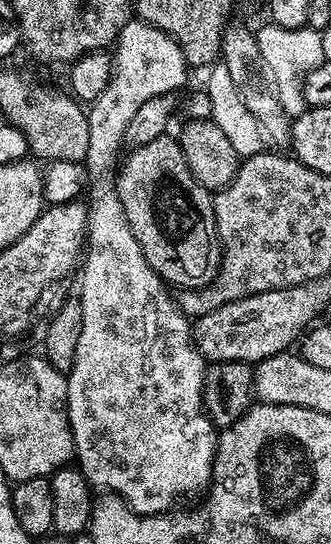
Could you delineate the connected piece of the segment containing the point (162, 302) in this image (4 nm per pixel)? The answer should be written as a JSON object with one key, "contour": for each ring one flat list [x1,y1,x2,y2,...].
{"contour":[[132,19,127,22,127,26,123,28,120,33,118,39,115,41,113,46,113,60,111,62,111,78,108,81,108,86,105,87,100,97,96,101,90,102,89,108,86,110,87,114,87,122,89,123,89,151,87,152,87,159,85,162,85,166,87,168,87,181,86,181,86,193,85,193,85,204,87,207,87,239,85,242,85,256,81,261,81,273,83,269,83,286,80,287,79,293,77,293,77,299,81,303,81,339,77,339,77,351,73,355,73,363,71,364,71,368,69,372,66,374,65,380,67,383,67,400,65,402,65,412,67,414,67,422,69,423,69,427,71,428,71,434,73,435,73,443,75,444,75,455,74,460,77,462,77,468,79,468,82,473,85,475,85,479,87,480,87,484,91,486,92,490,95,491,106,491,108,493,114,493,116,497,122,497,123,502,130,507,131,510,135,513,139,513,143,517,148,517,149,515,153,515,154,513,166,513,168,511,174,510,176,508,177,502,175,500,178,497,183,497,186,493,199,493,202,494,204,490,208,488,211,484,211,468,213,467,213,463,215,462,215,442,217,440,217,429,216,426,211,424,211,421,207,417,207,412,203,410,203,375,205,372,205,358,199,353,199,348,195,346,195,339,193,336,193,325,189,318,179,310,178,304,173,300,173,297,170,297,167,292,169,292,168,286,164,284,164,282,160,281,159,276,154,273,154,271,149,267,149,263,145,259,145,255,141,251,141,247,137,243,137,239,133,239,133,231,129,227,129,223,125,219,125,211,121,207,121,199,119,198,119,192,115,190,115,182,116,182,116,171,117,171,117,160,120,158,121,152,119,153,119,149,122,150,124,148,123,144,123,136,125,135,125,127,129,123,129,119,133,119,133,115,137,115,137,107,141,107,141,103,145,103,147,99,153,99,154,97,160,97,161,95,165,95,166,93,174,94,176,92,175,89,179,89,183,84,187,81,187,72,189,72,189,66,187,64,187,60,183,57,183,52,181,51,179,45,175,40,173,40,170,35,167,33,163,33,157,27,153,27,152,25,144,25,142,21,138,19]]}

